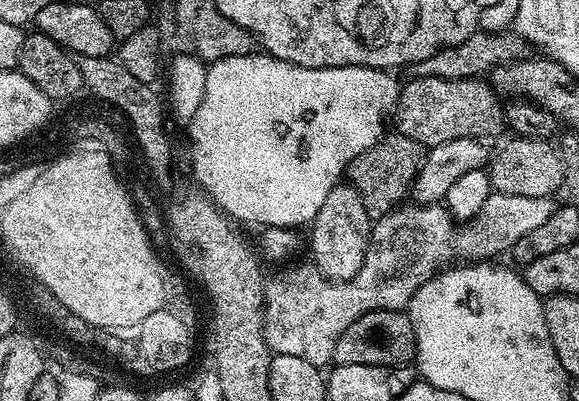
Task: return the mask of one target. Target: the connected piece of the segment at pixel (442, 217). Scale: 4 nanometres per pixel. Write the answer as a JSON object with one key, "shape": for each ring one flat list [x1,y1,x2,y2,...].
{"shape":[[493,192,484,200,482,208,475,211,464,226,455,226,454,220,451,219,452,211,446,205,407,205,396,205,374,219,361,268,347,282,331,281,310,261,303,262,300,266,284,265,276,269,279,271,271,279,268,277,264,281,263,328,267,349,272,355,301,356,301,360,309,360,309,364,317,368,323,368,323,365,326,367,334,359,335,344,341,332,345,332,345,328,349,328,349,324,353,324,357,316,374,310,406,311,416,292,444,268,455,263,474,264,498,259,495,258,498,254,506,255,511,246,517,244,517,240,521,240,521,236,527,236,533,228,545,224,545,220,549,220,549,216,556,208,556,203,551,198,509,196]]}

